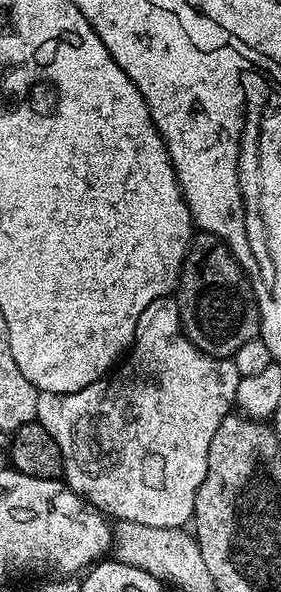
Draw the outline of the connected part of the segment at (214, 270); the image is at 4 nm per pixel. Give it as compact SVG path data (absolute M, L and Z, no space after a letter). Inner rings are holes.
M194 233L189 255L181 265L181 277L175 290L177 307L181 313L181 328L204 354L212 358L232 358L247 340L258 337L261 317L257 297L249 277L229 253L229 245L219 236Z

